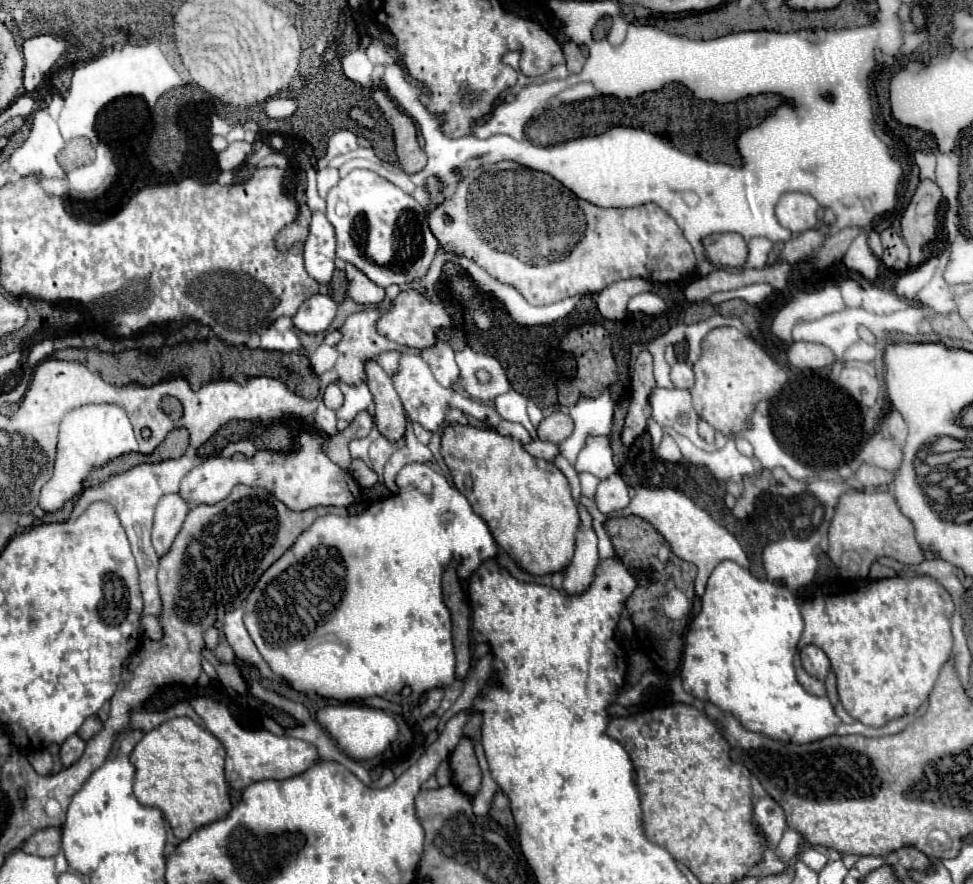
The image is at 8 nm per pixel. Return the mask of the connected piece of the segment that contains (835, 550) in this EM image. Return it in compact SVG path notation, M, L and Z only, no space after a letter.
M846 492L836 508L836 516L828 530L830 560L842 568L846 578L866 578L870 564L882 556L902 564L924 562L924 548L918 544L912 522L902 514L890 492Z

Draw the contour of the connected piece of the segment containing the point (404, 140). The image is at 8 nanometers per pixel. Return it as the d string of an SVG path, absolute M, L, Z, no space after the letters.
M382 90L374 92L374 100L378 102L380 110L384 112L386 120L390 122L394 130L394 140L396 140L396 154L400 168L408 174L416 174L426 166L426 154L418 146L416 140L416 126L410 116L406 116Z

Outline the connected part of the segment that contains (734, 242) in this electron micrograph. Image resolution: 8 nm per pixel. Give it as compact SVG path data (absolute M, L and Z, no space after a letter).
M712 234L702 240L704 256L710 264L738 268L746 260L746 242L738 234Z

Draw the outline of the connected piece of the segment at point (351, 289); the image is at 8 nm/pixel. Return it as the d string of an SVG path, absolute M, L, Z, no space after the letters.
M346 264L348 278L348 296L358 304L380 304L384 300L384 290L376 286L364 272Z

